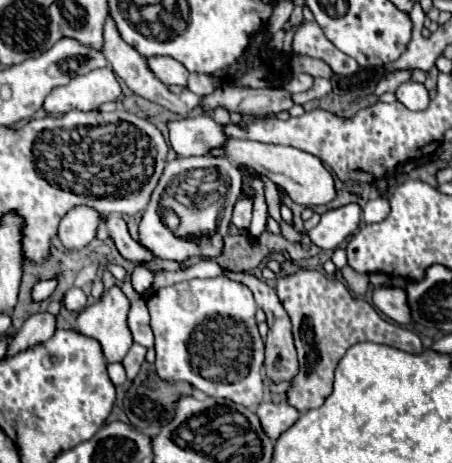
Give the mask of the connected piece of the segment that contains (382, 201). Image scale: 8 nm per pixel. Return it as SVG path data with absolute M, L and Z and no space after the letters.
M388 191L378 195L378 197L372 197L364 211L362 211L362 217L364 217L364 223L378 223L378 221L384 221L390 213L390 203L388 203Z

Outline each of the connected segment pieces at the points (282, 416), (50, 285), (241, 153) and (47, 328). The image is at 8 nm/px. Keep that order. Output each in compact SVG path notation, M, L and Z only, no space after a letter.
M264 401L260 403L258 411L256 411L264 433L276 441L288 427L292 427L296 423L296 419L300 417L298 409L288 405L288 403L274 403L274 401Z
M40 281L40 283L32 289L32 297L34 297L34 301L42 301L42 299L46 299L46 297L54 291L54 287L56 287L56 281Z
M230 139L226 149L220 149L220 153L210 153L210 155L226 155L228 159L232 159L238 165L242 163L242 165L254 167L260 175L268 177L280 189L284 189L294 203L300 203L304 207L328 203L336 195L334 193L334 177L324 167L324 163L318 157L314 157L306 151L300 151L296 147L266 145L266 143L258 143L258 141L250 141L250 139Z
M36 313L32 317L28 317L22 325L22 329L16 333L14 341L8 347L8 355L18 353L22 349L26 349L28 345L36 345L40 341L46 341L52 337L52 333L56 331L56 315L52 313Z

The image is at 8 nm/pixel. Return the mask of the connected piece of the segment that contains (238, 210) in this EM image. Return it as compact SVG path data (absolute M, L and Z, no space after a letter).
M246 193L246 195L240 195L240 199L236 201L232 221L236 229L244 229L244 225L250 225L250 219L252 219L252 197Z

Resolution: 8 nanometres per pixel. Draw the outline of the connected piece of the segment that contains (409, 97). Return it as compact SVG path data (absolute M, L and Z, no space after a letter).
M404 83L396 89L396 99L410 111L424 111L428 107L428 91L422 83Z

